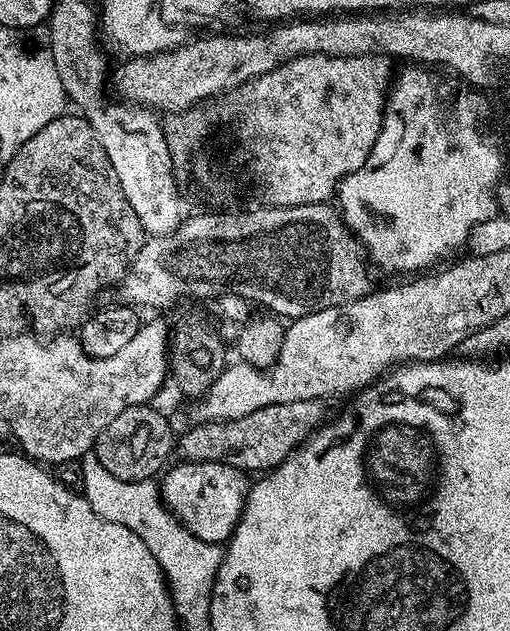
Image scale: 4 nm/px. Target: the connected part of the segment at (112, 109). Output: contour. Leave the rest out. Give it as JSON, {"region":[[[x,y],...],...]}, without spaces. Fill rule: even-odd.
{"region":[[[107,102],[102,108],[100,146],[104,146],[104,154],[108,154],[108,162],[112,162],[116,178],[120,178],[120,190],[124,190],[128,206],[136,210],[143,233],[150,236],[170,235],[184,219],[184,212],[179,207],[182,196],[174,181],[176,167],[169,154],[163,125],[157,118],[151,109],[126,102]]]}

